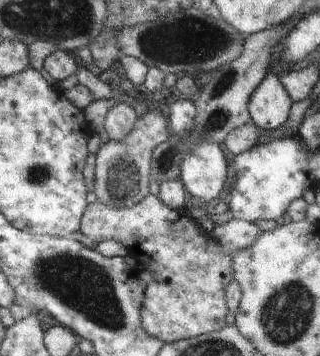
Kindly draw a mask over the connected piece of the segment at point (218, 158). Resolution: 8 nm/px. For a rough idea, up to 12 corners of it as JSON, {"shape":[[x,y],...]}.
{"shape":[[200,139],[185,155],[180,181],[210,203],[225,187],[229,155]]}

